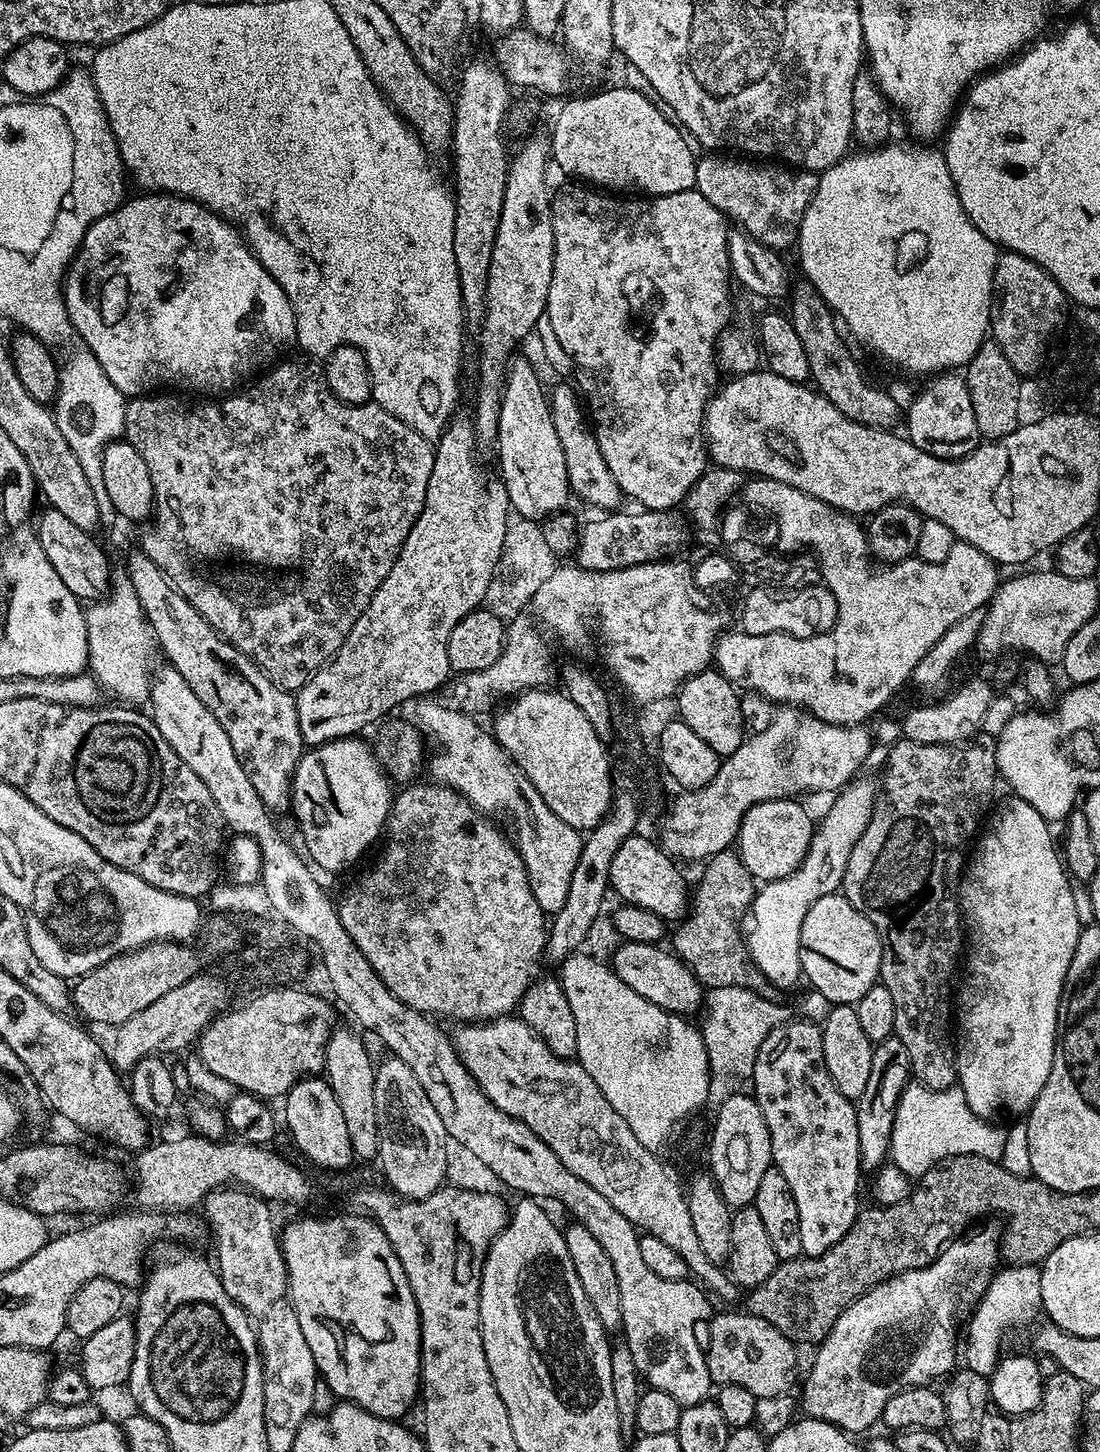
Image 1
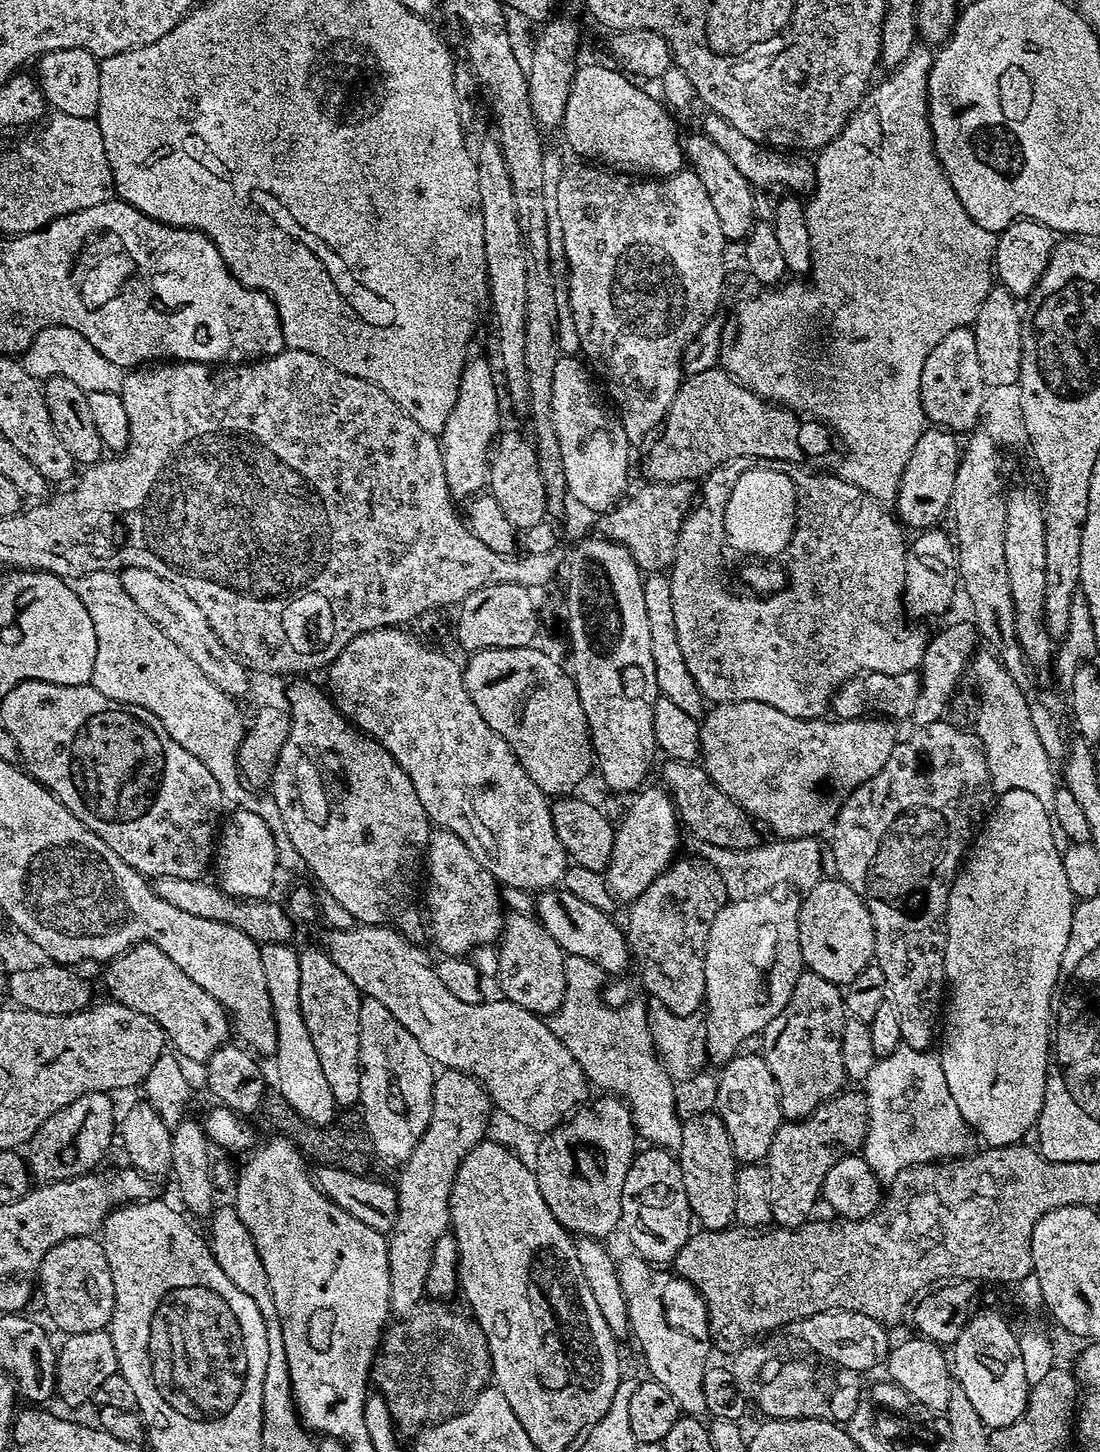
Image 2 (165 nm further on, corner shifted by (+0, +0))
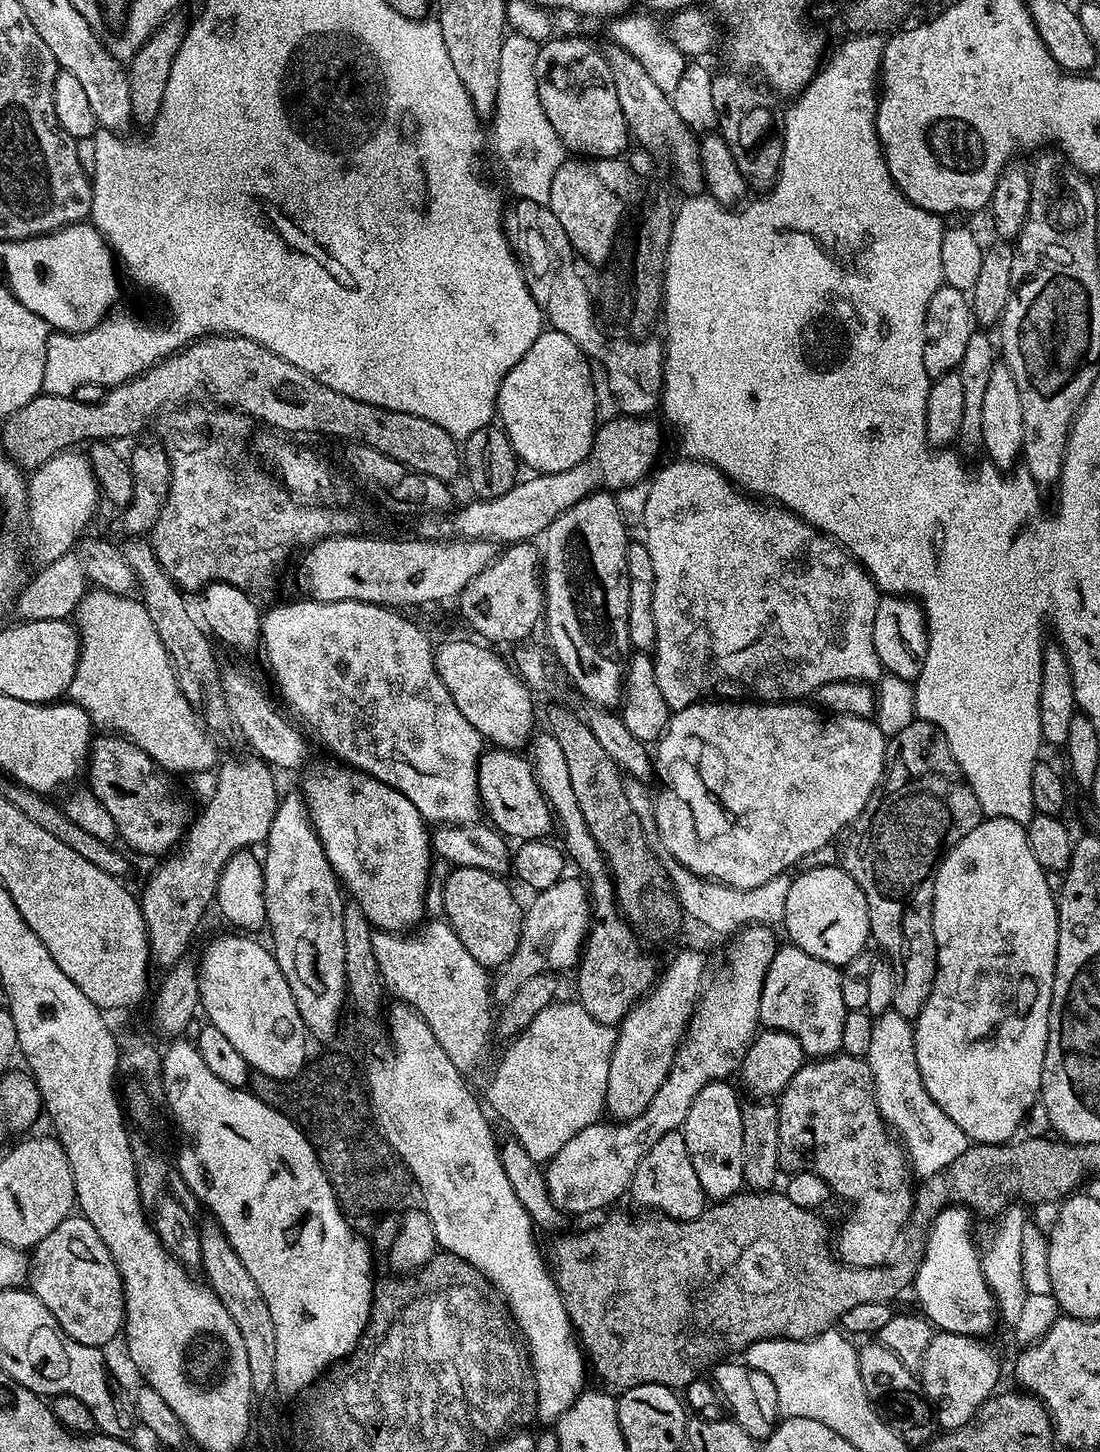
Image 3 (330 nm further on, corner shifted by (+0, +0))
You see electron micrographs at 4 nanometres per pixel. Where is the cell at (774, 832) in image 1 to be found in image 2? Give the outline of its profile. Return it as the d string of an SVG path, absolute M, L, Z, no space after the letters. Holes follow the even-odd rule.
M668 762L665 765L663 787L670 793L681 825L687 831L689 828L701 845L709 844L733 849L750 849L757 846L757 825L752 817L711 784L704 775L703 767L692 762Z

